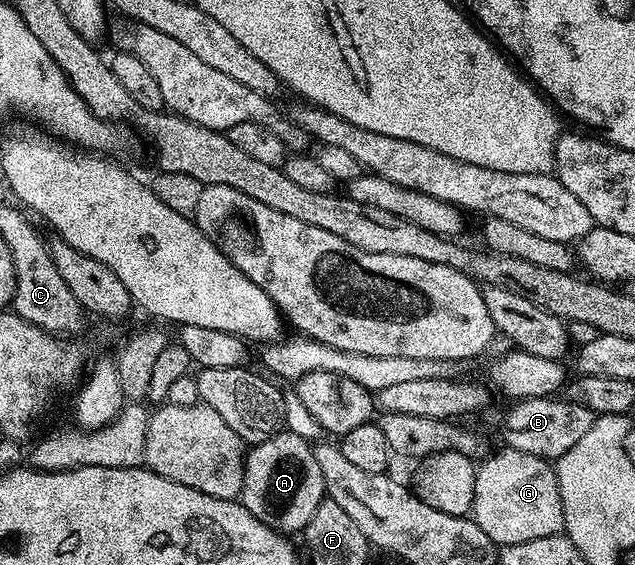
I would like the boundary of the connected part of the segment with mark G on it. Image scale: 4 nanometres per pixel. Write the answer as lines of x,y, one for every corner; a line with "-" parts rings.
505,445
504,450
496,450
484,463
476,466
476,479
474,480
474,500
471,508
470,517
476,522
486,536
489,537
492,543
497,547
503,548
506,546
513,546
514,544
526,544
530,540
542,540
546,536
554,536
561,533
564,528
564,513
562,512
562,496
558,492
558,480
556,479
556,472
553,463
546,458
539,458
538,456
530,456
530,452
518,452
513,446

